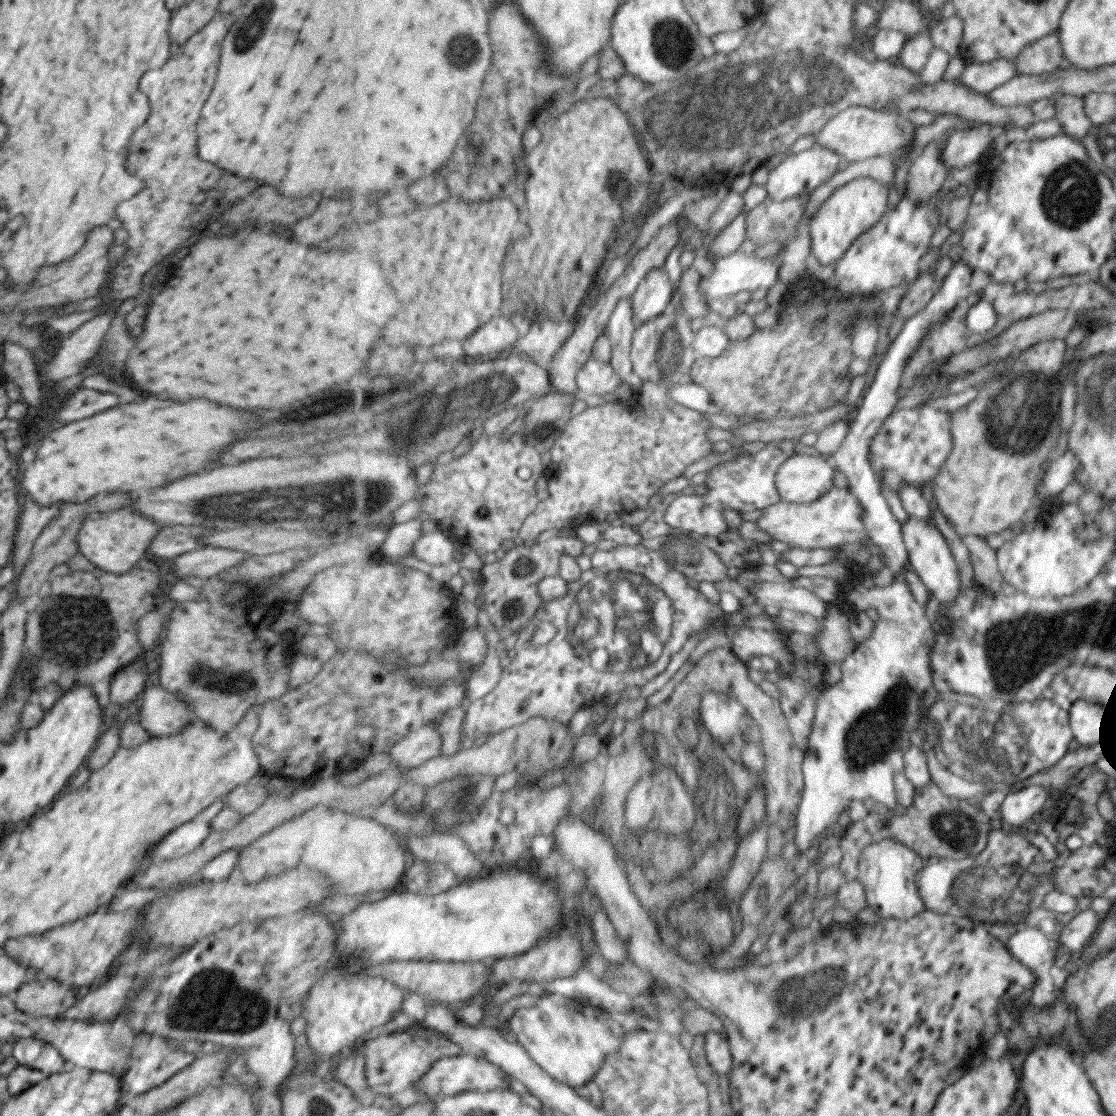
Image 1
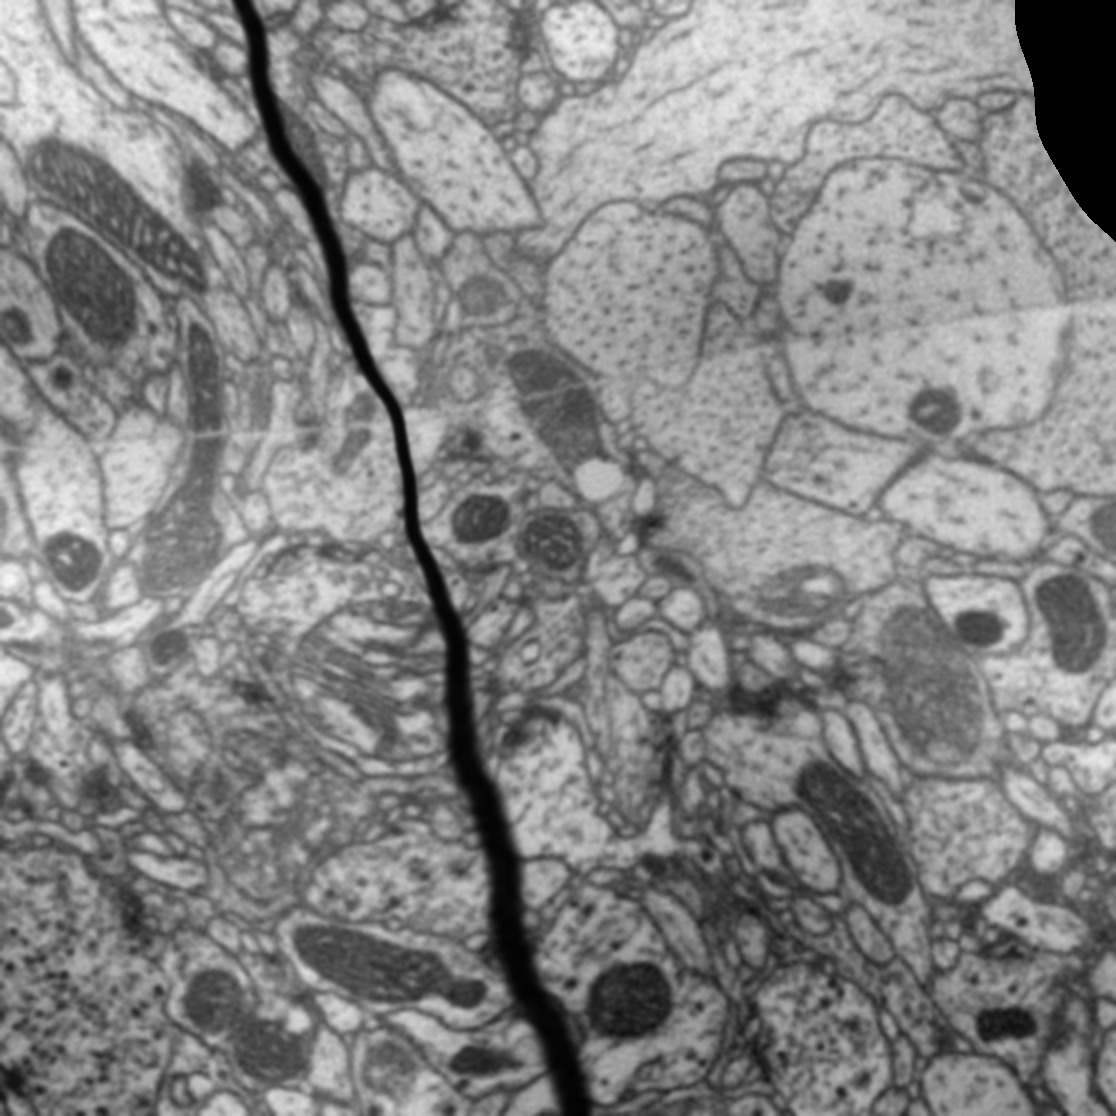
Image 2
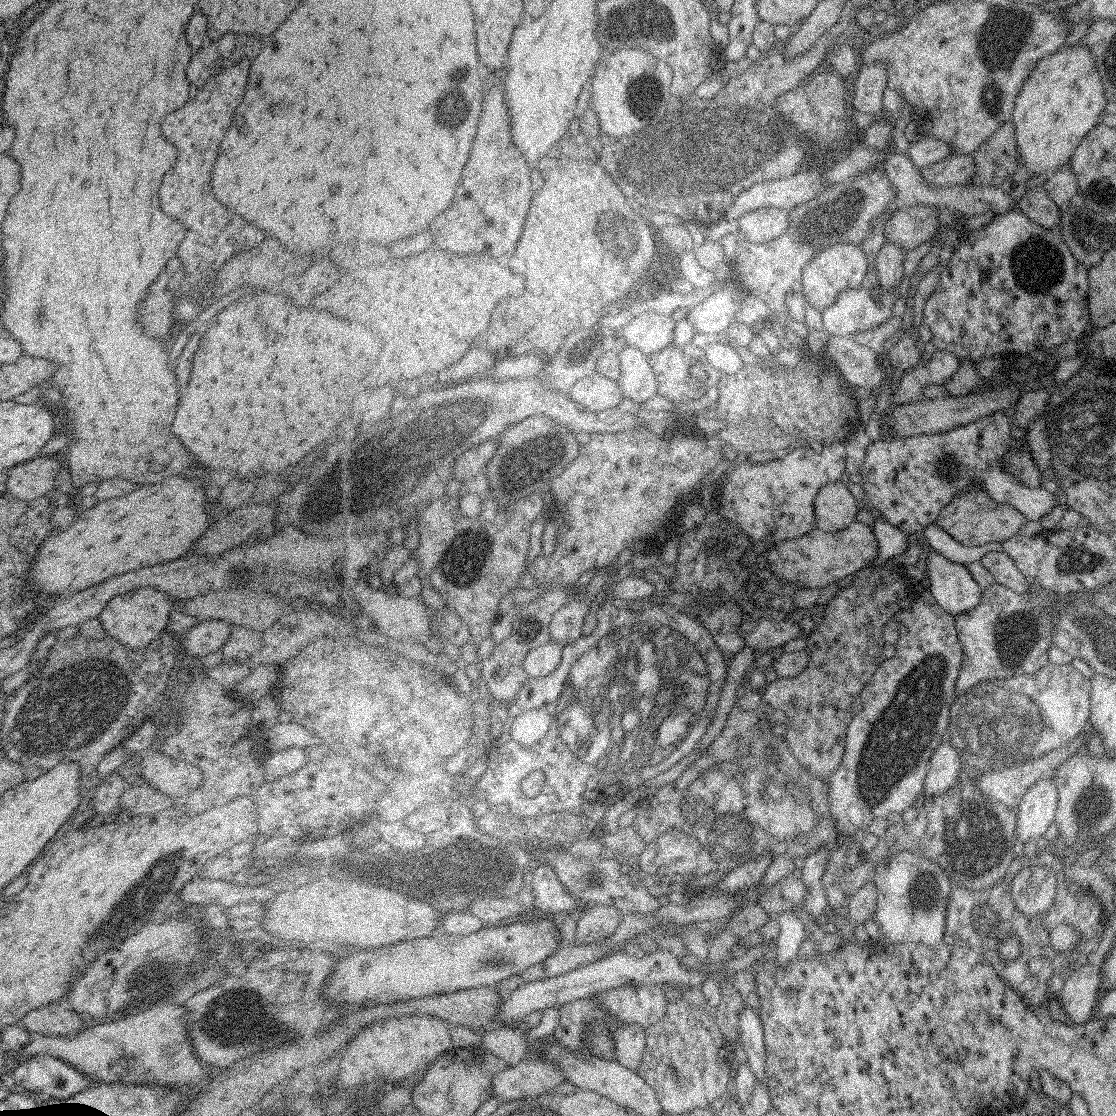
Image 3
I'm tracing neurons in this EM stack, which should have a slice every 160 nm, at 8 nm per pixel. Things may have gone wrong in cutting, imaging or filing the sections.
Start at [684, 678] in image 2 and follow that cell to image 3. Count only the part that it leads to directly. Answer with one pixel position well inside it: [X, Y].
[723, 357]

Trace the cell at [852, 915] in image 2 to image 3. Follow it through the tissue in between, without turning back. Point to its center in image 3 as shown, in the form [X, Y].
[913, 227]

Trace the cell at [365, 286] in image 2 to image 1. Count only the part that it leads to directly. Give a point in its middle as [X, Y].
[206, 562]

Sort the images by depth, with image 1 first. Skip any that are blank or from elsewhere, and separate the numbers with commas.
1, 3, 2

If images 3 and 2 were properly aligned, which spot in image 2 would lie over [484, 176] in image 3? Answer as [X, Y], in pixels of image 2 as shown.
[872, 464]

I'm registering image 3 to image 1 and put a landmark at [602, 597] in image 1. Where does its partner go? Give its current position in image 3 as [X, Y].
[616, 672]

